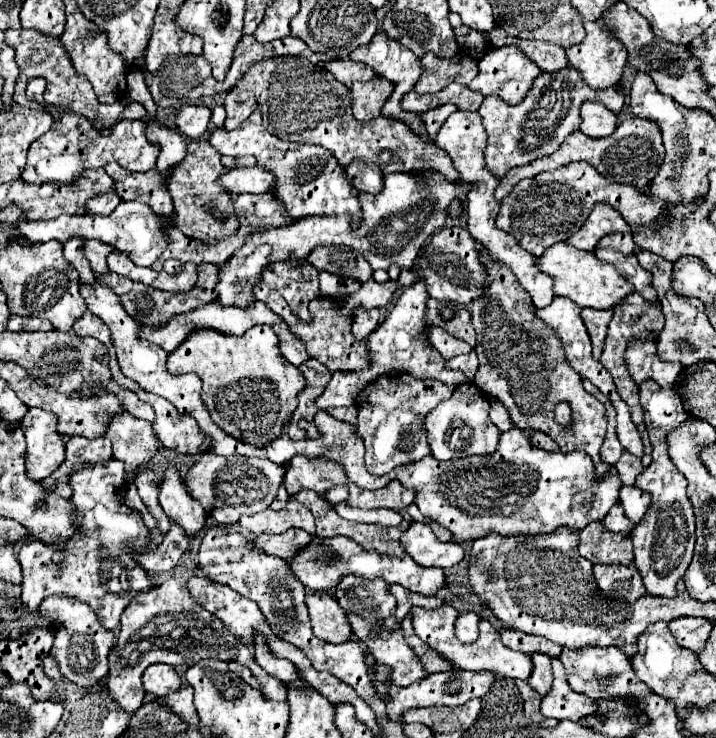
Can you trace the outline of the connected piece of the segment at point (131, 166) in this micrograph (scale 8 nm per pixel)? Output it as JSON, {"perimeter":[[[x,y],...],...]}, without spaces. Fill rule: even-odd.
{"perimeter":[[[54,114],[52,128],[42,134],[36,142],[32,142],[28,150],[28,162],[22,170],[22,180],[28,184],[40,184],[40,182],[56,182],[56,184],[68,184],[76,182],[84,170],[90,168],[104,168],[108,162],[118,162],[122,168],[132,172],[146,172],[156,166],[158,160],[158,144],[150,144],[146,138],[146,120],[124,120],[118,122],[110,134],[102,134],[96,130],[88,120],[80,118],[78,114]]]}

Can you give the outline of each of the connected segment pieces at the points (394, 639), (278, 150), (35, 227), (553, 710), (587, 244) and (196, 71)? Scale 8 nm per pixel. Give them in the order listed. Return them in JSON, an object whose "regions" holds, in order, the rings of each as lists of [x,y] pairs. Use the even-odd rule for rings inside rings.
{"regions":[[[[348,576],[336,586],[334,596],[340,602],[340,606],[346,610],[346,614],[350,616],[350,626],[352,626],[354,636],[364,642],[366,650],[374,656],[374,660],[378,664],[386,664],[392,668],[392,682],[396,686],[410,686],[412,682],[428,676],[424,672],[418,656],[404,642],[402,632],[396,632],[396,628],[398,628],[396,618],[394,618],[396,598],[388,592],[388,582],[384,582],[380,578],[368,580],[368,578],[360,578],[360,576]]],[[[256,110],[240,128],[226,130],[216,128],[208,136],[210,144],[221,154],[240,157],[250,154],[258,160],[258,166],[272,172],[276,178],[276,184],[272,186],[274,198],[278,202],[284,202],[284,208],[288,210],[290,218],[302,218],[302,216],[348,216],[350,226],[356,228],[362,220],[362,208],[358,202],[358,192],[354,186],[346,180],[344,170],[338,166],[338,160],[320,146],[312,144],[296,144],[282,140],[274,134],[270,134],[262,124],[262,114]]],[[[120,202],[120,206],[108,214],[108,216],[90,216],[90,214],[82,214],[82,216],[60,216],[60,218],[52,218],[52,220],[34,220],[34,222],[20,222],[16,226],[16,230],[20,230],[20,234],[24,234],[28,240],[32,242],[50,242],[50,240],[58,240],[60,244],[68,242],[74,236],[80,236],[84,240],[100,240],[104,244],[114,246],[116,250],[124,252],[136,266],[152,266],[152,262],[164,252],[168,238],[162,232],[162,224],[166,220],[170,220],[172,216],[164,218],[164,216],[156,216],[148,204],[142,202]]],[[[552,658],[552,668],[554,668],[554,682],[550,692],[542,698],[540,704],[542,716],[576,722],[578,718],[596,712],[592,698],[588,698],[586,694],[578,694],[568,686],[564,666],[558,658]]],[[[600,202],[592,208],[582,230],[576,232],[572,238],[568,238],[568,244],[572,244],[574,248],[592,250],[598,244],[598,240],[610,232],[632,234],[634,230],[632,230],[632,226],[628,226],[628,222],[624,222],[624,218],[620,218],[618,210],[612,210],[608,204]]],[[[172,56],[166,58],[164,64],[156,74],[150,74],[144,70],[146,84],[152,92],[152,98],[158,106],[162,108],[178,108],[178,100],[184,98],[198,98],[198,96],[210,96],[228,90],[224,82],[216,82],[210,72],[210,64],[206,62],[204,56]]]]}

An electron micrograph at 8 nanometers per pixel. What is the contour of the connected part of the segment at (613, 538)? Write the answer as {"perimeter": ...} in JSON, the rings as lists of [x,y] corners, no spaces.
{"perimeter":[[[594,520],[580,530],[578,552],[592,564],[632,564],[634,558],[630,534],[610,532],[600,520]]]}

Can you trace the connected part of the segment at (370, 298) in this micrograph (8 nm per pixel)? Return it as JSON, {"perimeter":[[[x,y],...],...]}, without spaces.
{"perimeter":[[[368,280],[368,282],[362,284],[362,288],[356,294],[352,294],[352,296],[344,298],[344,302],[340,302],[342,312],[350,316],[350,314],[354,314],[356,306],[380,308],[392,298],[394,288],[396,288],[396,282],[392,282],[392,280],[386,282],[386,284],[378,284],[374,280]]]}

